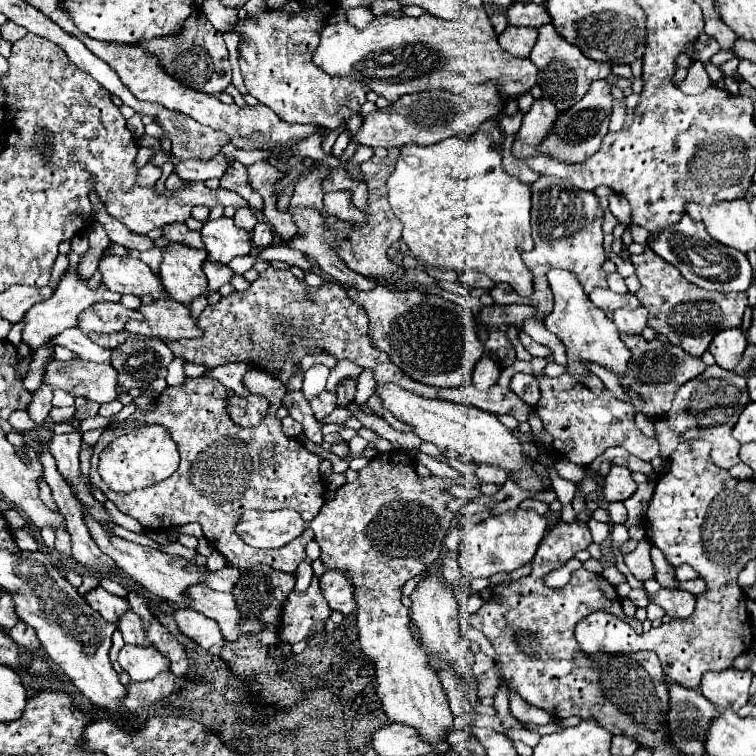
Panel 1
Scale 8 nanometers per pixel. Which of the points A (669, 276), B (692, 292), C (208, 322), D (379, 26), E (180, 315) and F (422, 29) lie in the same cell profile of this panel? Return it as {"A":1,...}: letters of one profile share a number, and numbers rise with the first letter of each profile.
{"A":1,"B":1,"C":2,"D":3,"E":4,"F":3}

